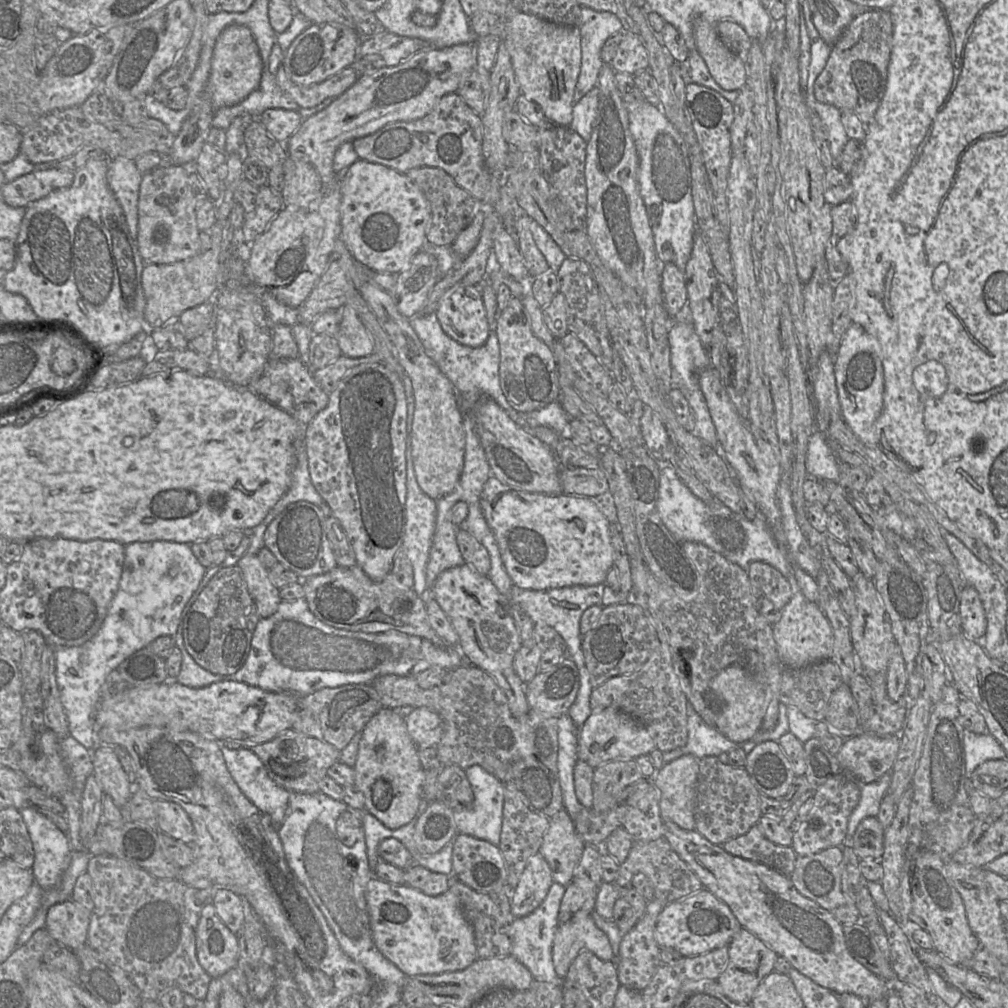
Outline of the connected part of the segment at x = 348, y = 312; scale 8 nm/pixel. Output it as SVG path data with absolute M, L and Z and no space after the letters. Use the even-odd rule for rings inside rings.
M348 303L343 306L341 311L342 318L336 339L342 355L358 358L373 353L373 340L356 311Z

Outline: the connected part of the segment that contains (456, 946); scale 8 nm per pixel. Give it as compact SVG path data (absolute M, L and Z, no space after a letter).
M372 877L365 896L375 946L405 975L461 971L478 959L472 928L451 888L438 896L429 896L407 884L393 885Z

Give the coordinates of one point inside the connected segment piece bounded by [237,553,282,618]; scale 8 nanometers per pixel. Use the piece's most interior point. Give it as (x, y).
(266, 596)

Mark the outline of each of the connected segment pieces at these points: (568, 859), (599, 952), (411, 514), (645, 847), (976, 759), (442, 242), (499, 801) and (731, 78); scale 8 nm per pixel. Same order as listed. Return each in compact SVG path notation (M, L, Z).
M562 809L549 819L549 828L544 835L539 853L548 863L554 882L567 886L574 880L574 872L582 857L585 844L577 834L575 822L566 810Z
M590 915L573 917L568 922L560 923L555 932L552 945L552 960L554 969L560 978L565 978L571 963L582 950L588 950L604 961L614 962L615 960L608 936L596 926Z
M406 450L406 485L407 495L405 502L405 534L402 549L408 556L412 563L414 571L414 584L413 590L423 597L425 602L427 599L432 598L426 583L426 567L430 556L433 537L436 530L436 516L437 516L437 501L430 498L419 487L415 473L411 454Z
M664 838L650 842L635 842L626 861L620 864L614 884L632 888L632 878L637 873L642 873L650 879L653 884L655 899L659 900L663 905L681 900L704 889L695 873Z
M965 729L964 750L966 779L970 778L976 767L987 760L1006 759L1007 755L992 735L975 734Z
M421 166L410 169L405 175L422 190L431 208L431 221L426 233L426 242L438 246L450 246L472 221L479 207L478 202L440 168Z
M479 765L470 766L464 771L474 794L474 801L470 807L454 810L458 833L473 836L498 846L503 820L504 784Z
M702 16L694 21L697 50L723 89L740 91L747 84L747 65L722 42L716 24Z

